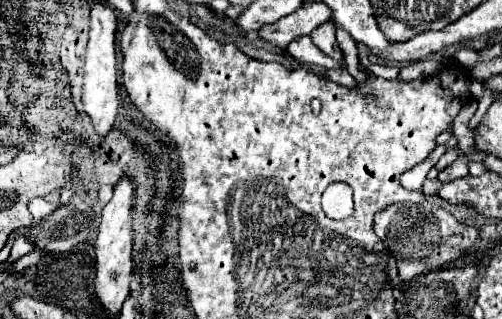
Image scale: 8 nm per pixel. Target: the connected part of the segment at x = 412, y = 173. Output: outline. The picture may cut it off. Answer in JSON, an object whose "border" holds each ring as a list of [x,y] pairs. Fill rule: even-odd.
{"border":[[[435,147],[435,151],[429,155],[423,163],[415,165],[413,169],[409,169],[407,173],[401,175],[401,187],[405,189],[411,189],[411,191],[419,191],[423,187],[423,181],[425,181],[425,175],[429,173],[429,169],[436,165],[437,159],[445,153],[445,147]]]}

